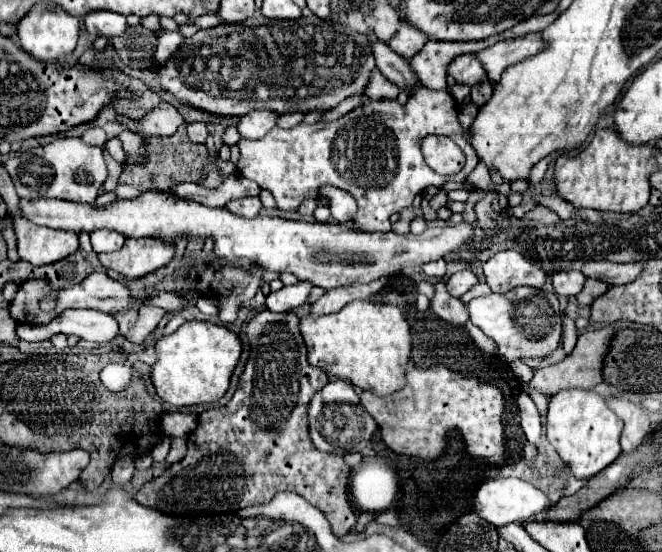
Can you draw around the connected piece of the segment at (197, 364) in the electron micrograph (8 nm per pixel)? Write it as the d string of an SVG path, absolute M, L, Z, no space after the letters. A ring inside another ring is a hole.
M186 321L172 335L158 343L158 361L152 367L152 383L162 401L176 407L190 407L218 401L230 387L230 377L242 355L242 341L222 325Z

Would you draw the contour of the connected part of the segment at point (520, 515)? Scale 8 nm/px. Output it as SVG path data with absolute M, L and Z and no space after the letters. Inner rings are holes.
M486 479L478 491L474 493L474 511L486 519L488 523L500 527L506 523L522 523L534 515L538 515L540 511L544 511L548 507L548 499L542 491L538 491L534 485L522 481L522 479Z

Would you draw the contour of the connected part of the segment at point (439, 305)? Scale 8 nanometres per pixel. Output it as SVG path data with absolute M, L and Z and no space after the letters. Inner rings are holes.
M442 281L436 283L434 289L436 289L436 295L434 295L432 305L430 305L430 307L434 309L434 313L436 313L440 319L448 321L448 323L464 325L464 323L470 319L468 307L466 307L460 299L452 297L452 295L446 291L446 285L444 285Z

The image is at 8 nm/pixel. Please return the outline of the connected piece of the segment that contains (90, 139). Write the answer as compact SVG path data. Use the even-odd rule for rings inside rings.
M92 125L92 127L82 135L82 141L84 141L84 143L88 143L88 145L98 145L98 147L102 147L108 139L106 139L104 129L100 129L100 127Z

